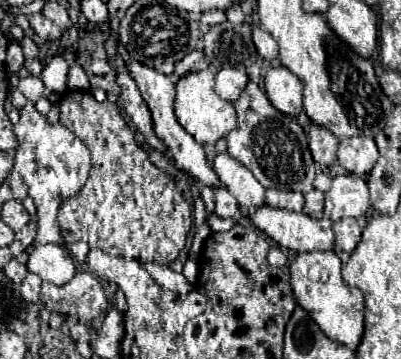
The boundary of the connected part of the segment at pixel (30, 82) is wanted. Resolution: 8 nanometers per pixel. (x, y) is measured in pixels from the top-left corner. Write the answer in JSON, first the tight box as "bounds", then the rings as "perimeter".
{"bounds":[17,75,45,102],"perimeter":[[[29,75],[26,78],[23,78],[21,82],[19,82],[19,86],[17,86],[21,92],[23,92],[23,96],[27,98],[27,100],[31,100],[31,102],[37,102],[40,97],[44,96],[45,86],[39,77],[33,77]]]}

